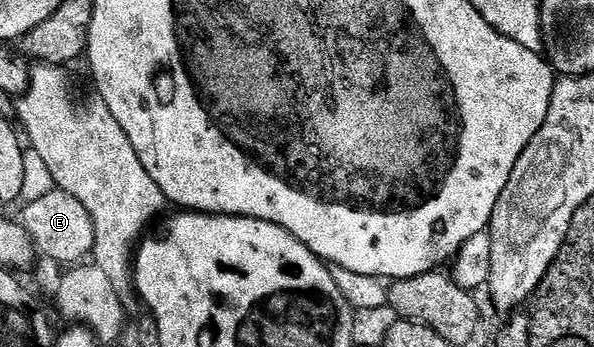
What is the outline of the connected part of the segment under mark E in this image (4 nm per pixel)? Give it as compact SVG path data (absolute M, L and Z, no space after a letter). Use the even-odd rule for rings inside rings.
M61 190L44 194L44 198L36 198L25 205L20 223L27 234L34 240L35 249L42 252L50 260L62 266L74 266L85 261L94 250L93 220L88 210L72 196Z

